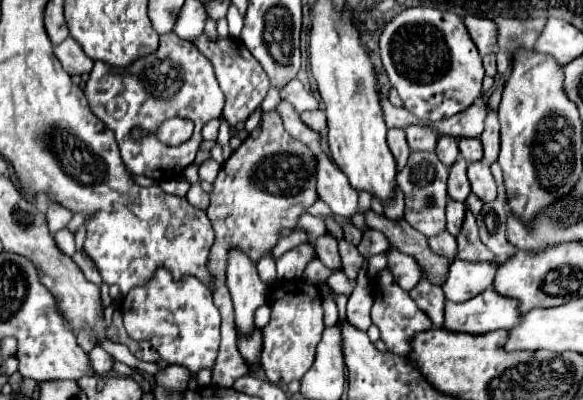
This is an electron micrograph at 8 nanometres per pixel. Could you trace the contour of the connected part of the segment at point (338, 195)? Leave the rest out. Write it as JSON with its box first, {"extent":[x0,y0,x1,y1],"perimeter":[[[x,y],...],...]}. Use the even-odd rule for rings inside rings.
{"extent":[316,152,358,218],"perimeter":[[[324,152],[316,154],[316,190],[334,214],[350,218],[358,210],[358,192]]]}

